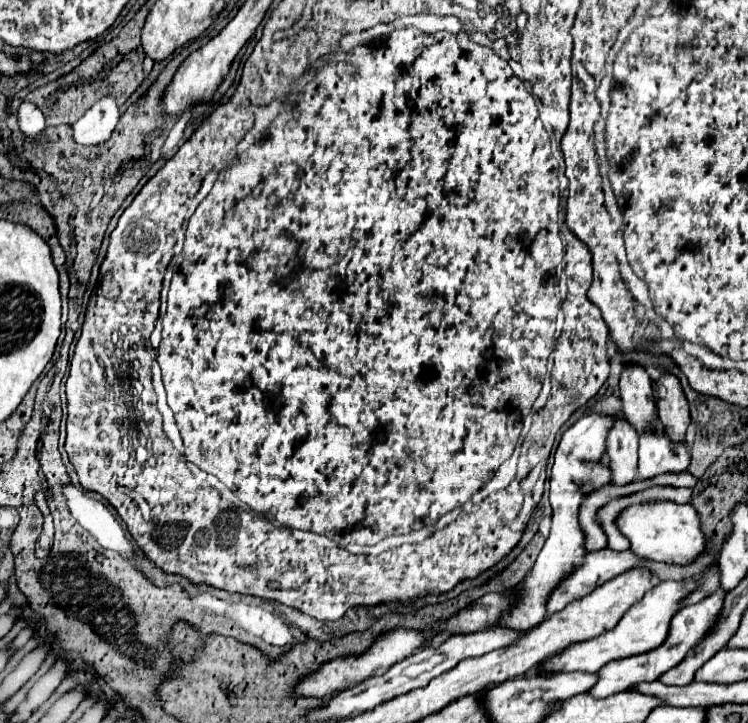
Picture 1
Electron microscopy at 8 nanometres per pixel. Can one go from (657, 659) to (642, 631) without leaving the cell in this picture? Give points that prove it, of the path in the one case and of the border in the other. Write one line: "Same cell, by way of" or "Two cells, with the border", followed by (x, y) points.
Two cells, with the border (613, 661), (634, 657), (635, 655), (649, 653), (650, 650), (658, 649), (658, 646), (661, 646), (666, 641), (670, 622), (674, 614), (677, 613)

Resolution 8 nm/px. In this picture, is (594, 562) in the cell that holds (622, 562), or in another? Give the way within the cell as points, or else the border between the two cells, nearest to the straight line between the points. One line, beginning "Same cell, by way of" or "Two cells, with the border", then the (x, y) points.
Same cell, by way of (608, 563)

